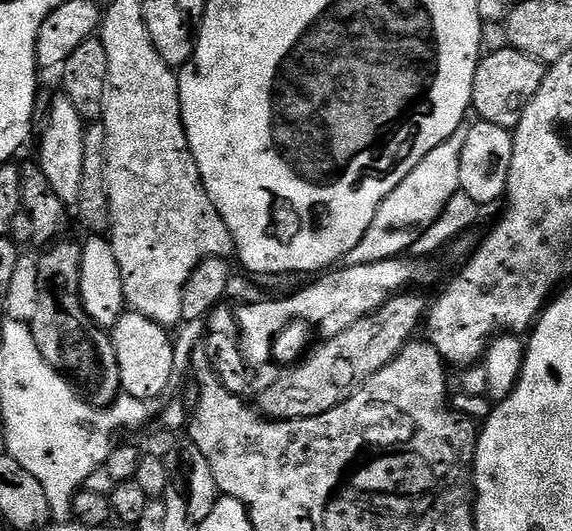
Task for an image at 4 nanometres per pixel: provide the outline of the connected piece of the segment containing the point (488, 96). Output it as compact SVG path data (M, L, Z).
M510 47L486 54L473 79L471 109L474 116L485 123L497 123L497 127L514 131L517 123L521 123L523 108L531 102L533 95L537 95L544 72L540 61Z

